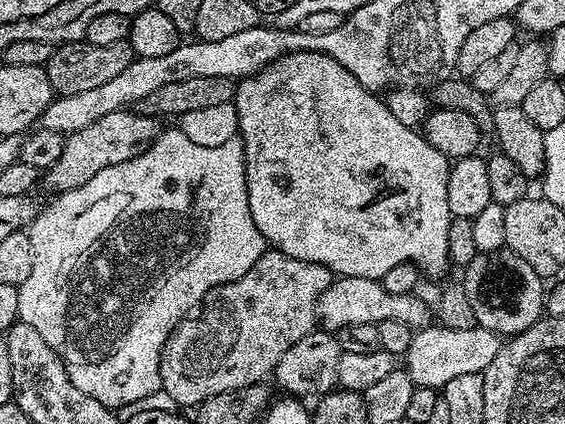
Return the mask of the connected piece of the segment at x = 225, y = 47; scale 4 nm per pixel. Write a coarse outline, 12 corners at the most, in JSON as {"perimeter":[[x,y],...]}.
{"perimeter":[[258,24],[134,57],[100,88],[54,97],[40,129],[68,136],[163,84],[249,78],[305,50],[305,34]]}

